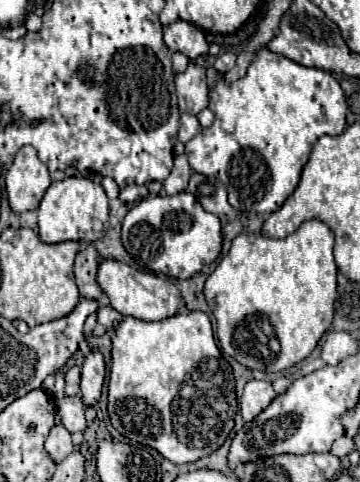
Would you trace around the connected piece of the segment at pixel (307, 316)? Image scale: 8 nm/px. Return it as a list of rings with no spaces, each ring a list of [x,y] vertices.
[[[310,219],[300,229],[284,239],[266,237],[262,233],[240,233],[230,247],[230,253],[216,265],[214,273],[206,279],[206,303],[216,317],[216,335],[224,355],[234,357],[250,369],[268,373],[284,371],[304,357],[308,357],[318,339],[330,329],[336,299],[336,261],[334,261],[334,233],[332,229]]]

